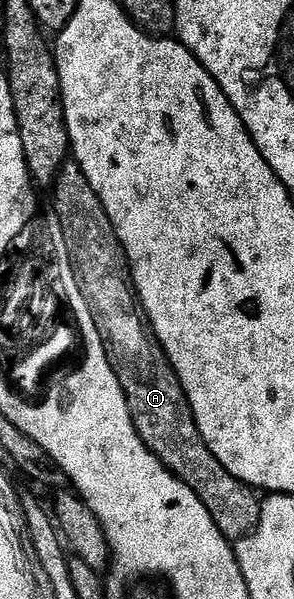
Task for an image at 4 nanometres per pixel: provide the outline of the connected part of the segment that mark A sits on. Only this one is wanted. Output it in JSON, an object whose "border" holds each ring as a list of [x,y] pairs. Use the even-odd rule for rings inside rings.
{"border":[[[73,161],[63,163],[53,181],[53,191],[52,210],[62,226],[69,270],[76,277],[76,285],[96,321],[106,356],[124,389],[132,421],[144,445],[204,501],[208,513],[212,513],[212,521],[216,521],[226,539],[246,538],[258,526],[262,512],[259,496],[255,488],[232,477],[232,473],[216,461],[204,437],[200,437],[188,397],[138,299],[126,251],[120,237],[116,237],[116,229],[100,197],[96,197],[92,185],[88,185],[84,169]]]}

